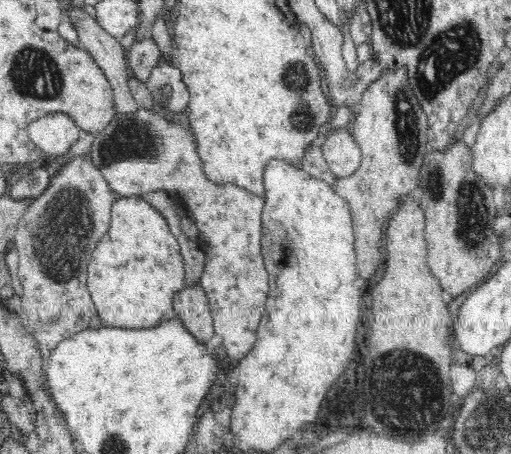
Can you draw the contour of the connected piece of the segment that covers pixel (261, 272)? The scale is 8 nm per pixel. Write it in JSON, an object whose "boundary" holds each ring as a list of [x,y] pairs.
{"boundary":[[[140,108],[135,113],[118,113],[111,123],[95,136],[88,156],[117,196],[129,197],[146,192],[168,191],[191,211],[207,244],[204,246],[206,262],[200,285],[210,303],[213,327],[215,333],[222,338],[221,344],[227,356],[240,364],[257,341],[257,330],[269,295],[270,277],[261,251],[265,198],[233,184],[218,185],[208,180],[204,175],[202,159],[196,151],[192,131],[176,120],[166,120],[158,108],[155,108],[155,111]]]}

